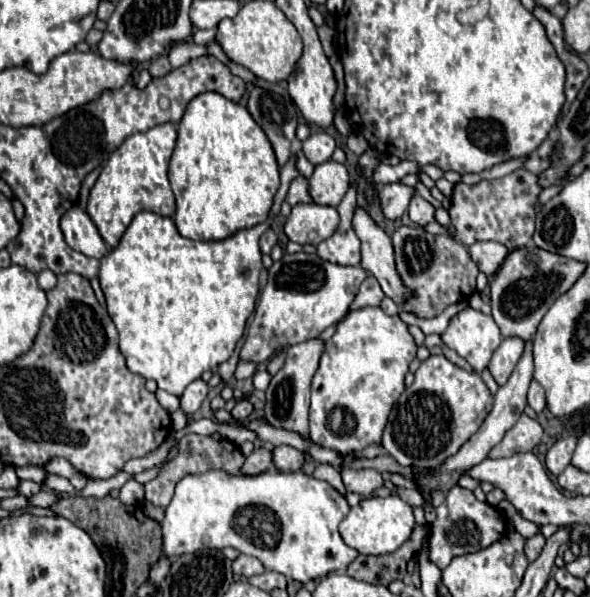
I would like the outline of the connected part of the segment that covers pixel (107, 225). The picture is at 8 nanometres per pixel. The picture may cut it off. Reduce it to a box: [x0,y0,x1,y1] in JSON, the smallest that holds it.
[87,123,177,247]

